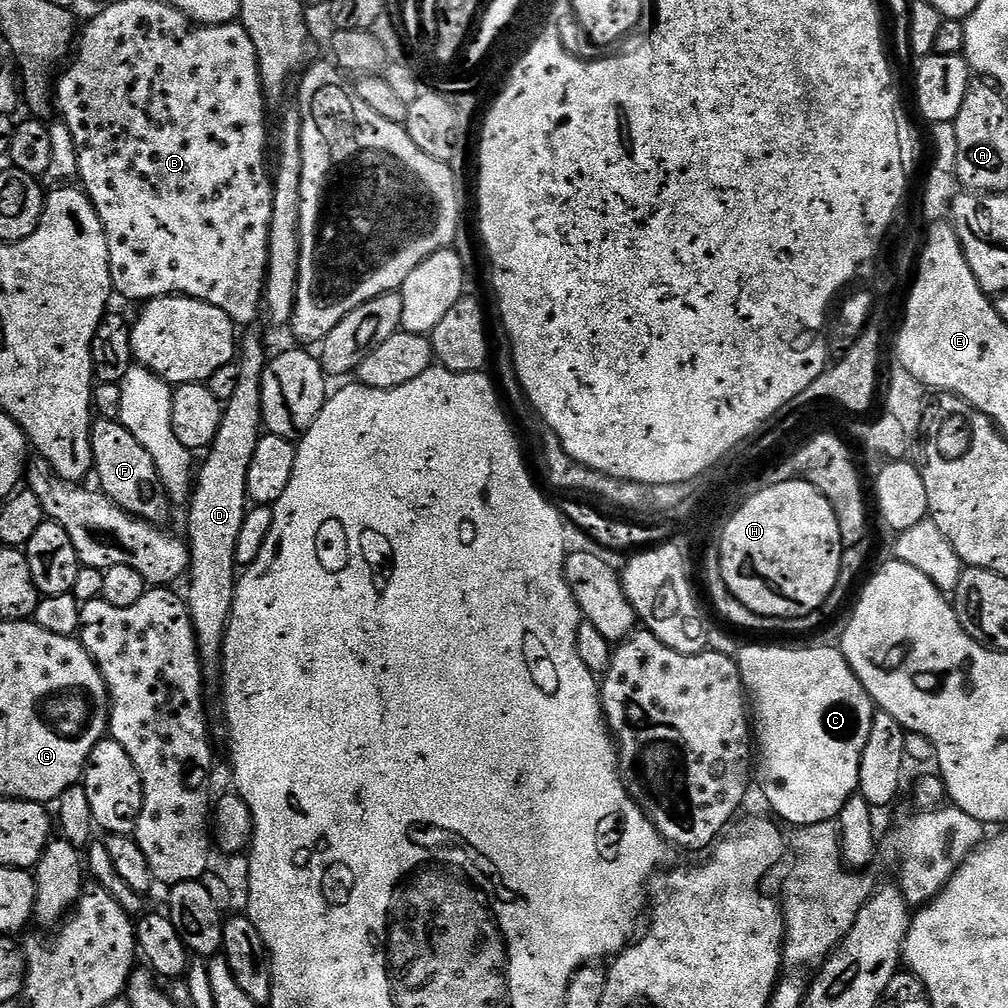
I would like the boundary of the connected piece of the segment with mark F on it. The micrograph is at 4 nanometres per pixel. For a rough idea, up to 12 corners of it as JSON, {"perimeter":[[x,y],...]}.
{"perimeter":[[119,420],[93,423],[99,491],[167,525],[170,501],[154,458]]}

